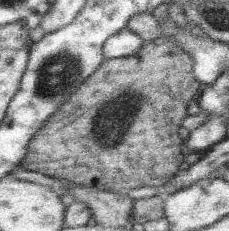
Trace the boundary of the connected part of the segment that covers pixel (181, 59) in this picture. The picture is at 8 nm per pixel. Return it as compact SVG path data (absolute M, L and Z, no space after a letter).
M165 34L158 40L146 42L144 48L137 55L125 57L124 59L107 59L106 62L101 65L101 68L99 68L91 78L87 79L87 81L79 87L79 90L75 91L75 93L69 97L69 102L65 103L61 111L53 115L53 118L49 119L49 123L45 124L45 127L37 133L35 140L32 142L32 146L29 147L29 154L23 163L22 169L41 172L51 177L61 179L63 182L65 180L71 180L71 182L83 184L85 187L98 187L103 191L113 191L125 195L128 195L133 189L158 187L168 184L187 165L185 161L185 150L183 150L183 148L185 148L186 139L181 136L179 130L184 126L184 120L188 117L189 104L191 104L193 100L199 100L199 94L204 92L203 84L201 84L201 81L195 76L195 70L195 58L178 44L176 38L170 38Z

